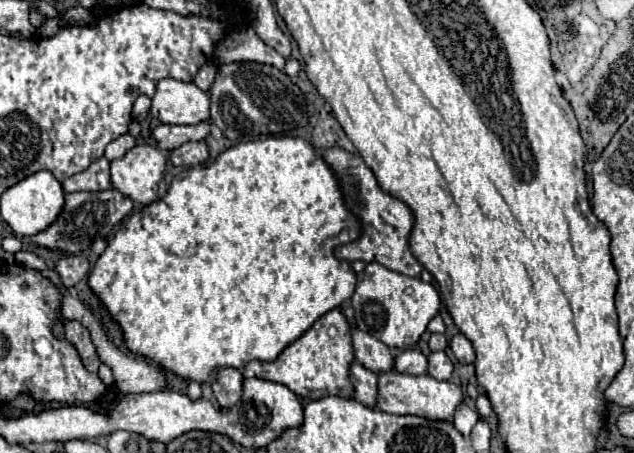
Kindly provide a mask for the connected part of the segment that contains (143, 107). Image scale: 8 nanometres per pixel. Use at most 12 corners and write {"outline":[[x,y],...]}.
{"outline":[[139,96],[133,104],[133,118],[149,116],[151,98]]}

